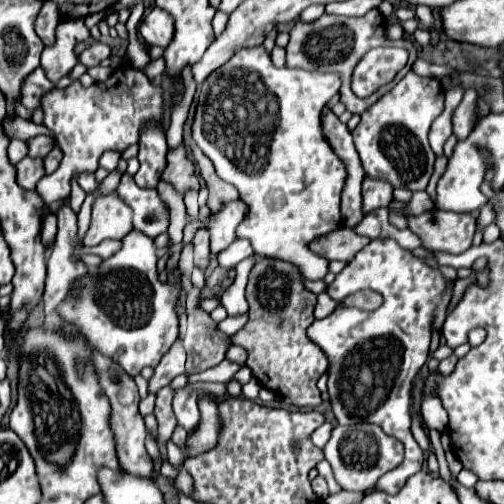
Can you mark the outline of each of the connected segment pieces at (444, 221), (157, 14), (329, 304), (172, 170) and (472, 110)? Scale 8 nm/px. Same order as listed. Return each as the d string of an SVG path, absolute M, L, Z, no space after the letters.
M432 209L422 215L406 215L410 231L414 231L426 249L462 253L472 245L476 219L470 213L450 213Z
M154 7L142 21L138 27L142 39L148 45L158 45L162 49L166 49L174 37L174 19L160 7Z
M320 293L318 295L318 305L314 309L314 317L316 319L324 319L328 313L332 313L332 309L336 307L336 303L326 295L326 293Z
M182 145L174 151L168 151L168 167L162 173L162 179L172 183L180 193L184 193L184 189L188 189L188 187L194 187L196 191L200 189L198 177L194 173L194 165L186 157L186 151Z
M468 89L464 91L464 97L460 101L460 105L456 107L454 115L452 115L452 125L454 125L454 133L458 139L468 137L468 133L472 131L472 125L476 123L476 113L478 113L478 105L476 105L476 91Z

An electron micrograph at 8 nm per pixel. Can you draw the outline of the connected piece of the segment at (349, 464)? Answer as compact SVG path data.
M358 423L348 427L336 427L328 445L324 447L324 457L332 465L334 477L346 491L366 491L372 487L386 471L400 465L404 459L404 445L386 435L378 425L370 423Z

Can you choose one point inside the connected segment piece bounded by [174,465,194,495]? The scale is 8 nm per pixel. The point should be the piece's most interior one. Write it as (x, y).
(183, 481)

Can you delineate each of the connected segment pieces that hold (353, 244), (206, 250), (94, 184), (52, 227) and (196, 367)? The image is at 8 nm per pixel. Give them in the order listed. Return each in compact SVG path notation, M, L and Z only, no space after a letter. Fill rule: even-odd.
M342 227L334 233L328 233L316 241L312 241L310 249L322 257L326 257L328 261L338 259L338 261L350 261L362 247L366 247L370 243L368 237L356 235L352 229Z
M198 231L194 237L194 259L200 269L208 267L208 257L210 257L210 245L208 245L208 233Z
M82 173L76 181L78 181L78 185L80 185L86 193L96 193L96 191L98 191L98 181L94 179L92 173Z
M46 215L42 221L42 241L48 247L56 235L56 215Z
M192 285L192 291L186 295L188 309L188 327L184 335L184 349L188 353L186 375L206 371L218 365L226 351L232 347L232 337L222 333L216 321L200 307L200 289Z

